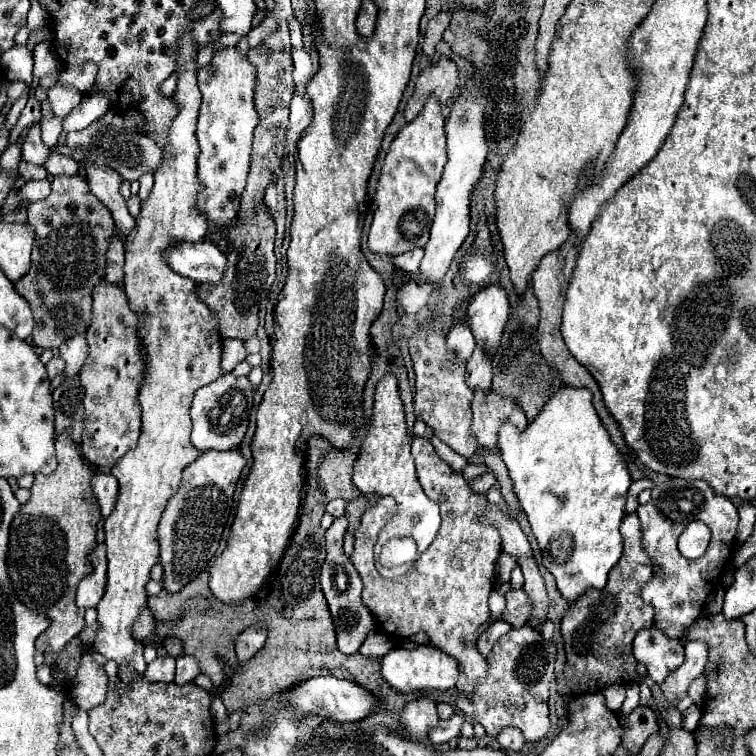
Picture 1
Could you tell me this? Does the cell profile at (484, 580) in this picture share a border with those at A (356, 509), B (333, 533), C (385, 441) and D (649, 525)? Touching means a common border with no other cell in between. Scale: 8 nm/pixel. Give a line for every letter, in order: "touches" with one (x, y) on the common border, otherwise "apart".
A: touches (363, 514)
B: touches (362, 590)
C: touches (425, 492)
D: apart

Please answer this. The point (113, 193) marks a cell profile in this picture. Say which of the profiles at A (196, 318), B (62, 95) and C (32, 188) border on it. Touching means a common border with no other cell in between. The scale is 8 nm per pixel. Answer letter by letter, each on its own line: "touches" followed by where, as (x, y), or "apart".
A: touches (134, 227)
B: apart
C: apart

